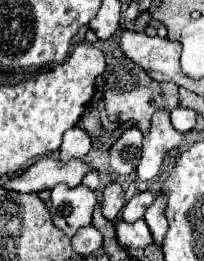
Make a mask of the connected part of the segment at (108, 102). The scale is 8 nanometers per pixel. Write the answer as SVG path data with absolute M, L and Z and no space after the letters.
M118 47L106 51L106 69L104 69L104 107L110 121L118 123L134 123L142 133L148 133L150 119L156 109L168 107L174 109L178 105L178 85L154 81L138 67L134 61L122 57Z

